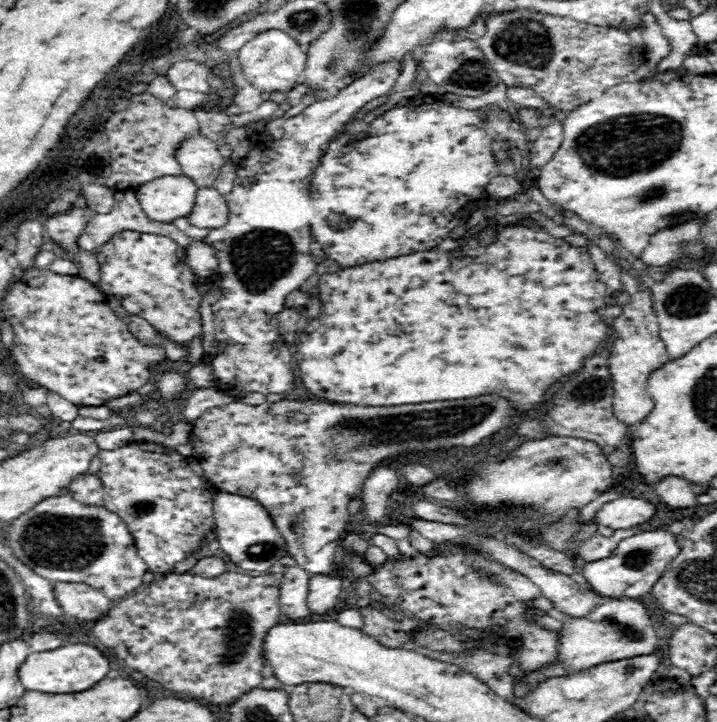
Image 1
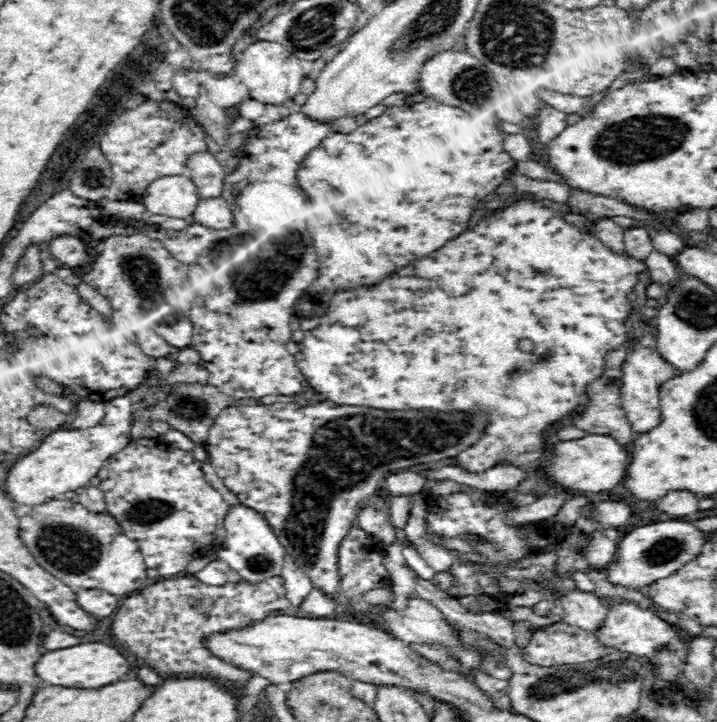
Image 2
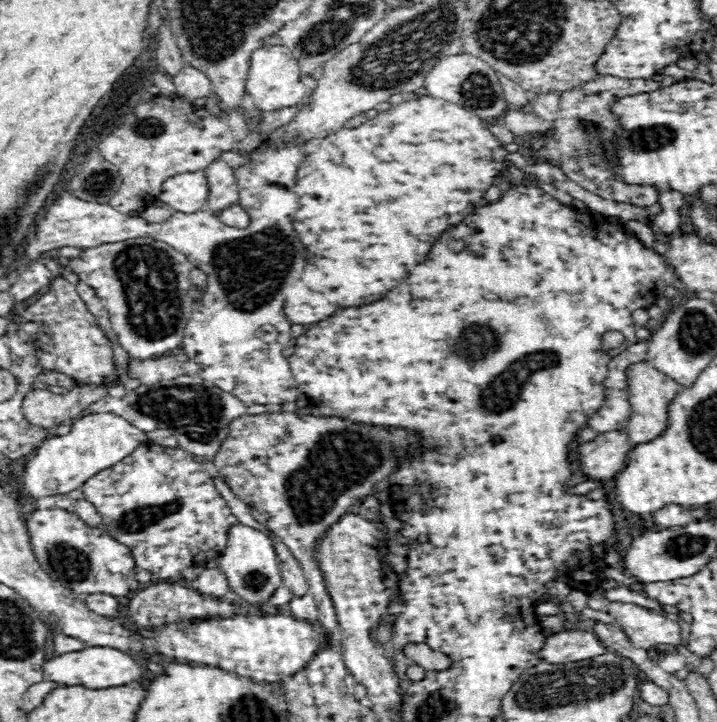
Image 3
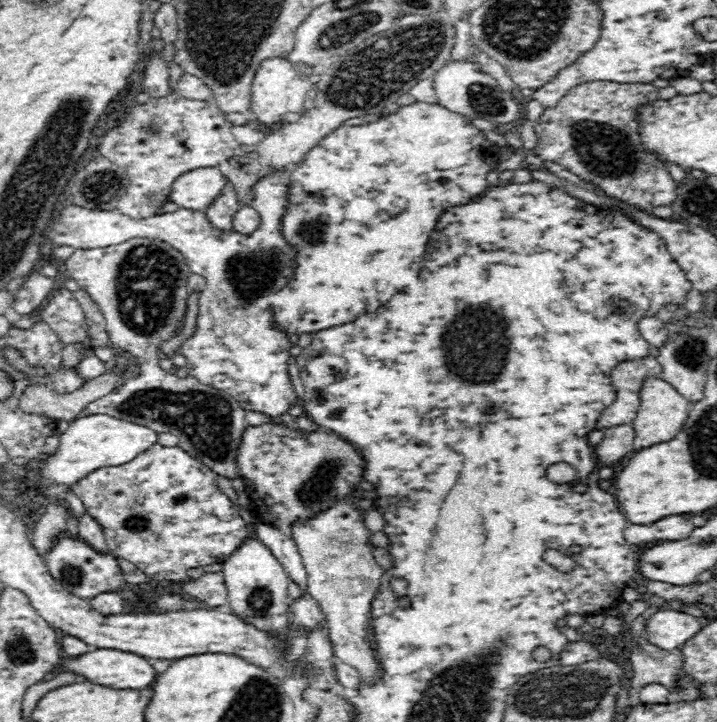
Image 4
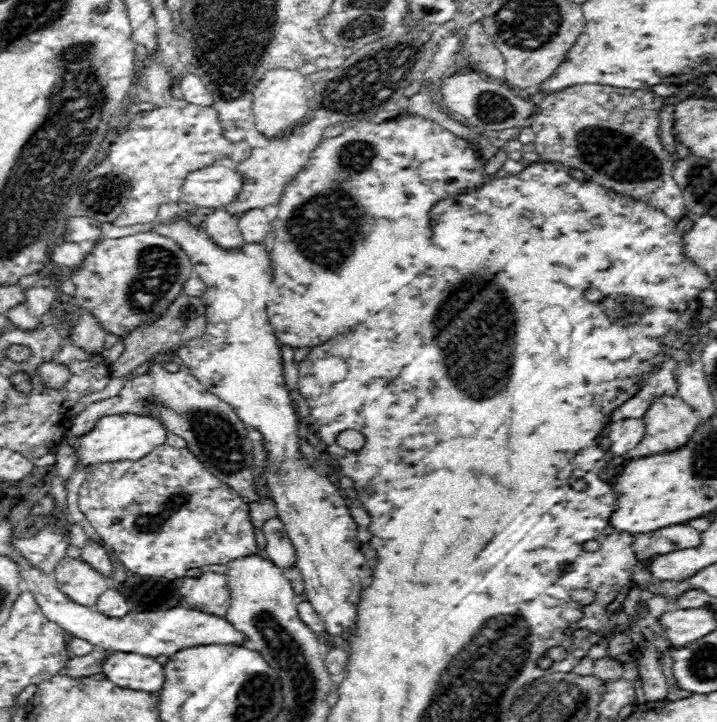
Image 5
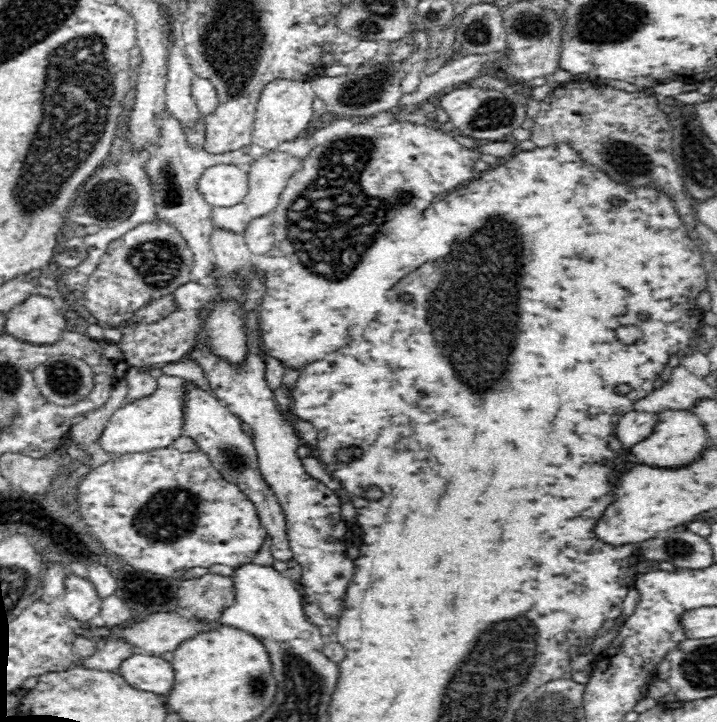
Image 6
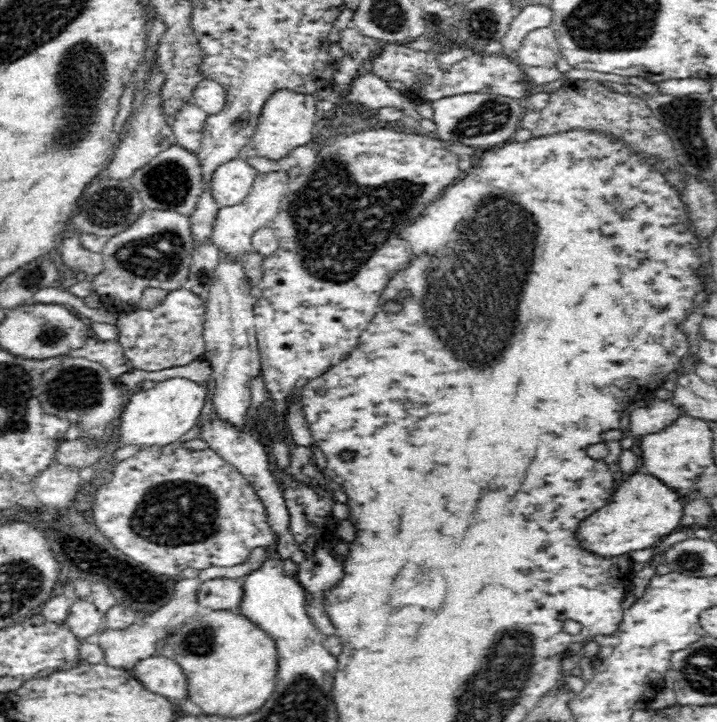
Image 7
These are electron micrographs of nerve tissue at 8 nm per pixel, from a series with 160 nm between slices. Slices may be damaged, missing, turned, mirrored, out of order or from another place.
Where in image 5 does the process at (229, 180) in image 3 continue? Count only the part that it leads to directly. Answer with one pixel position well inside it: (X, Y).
(222, 226)

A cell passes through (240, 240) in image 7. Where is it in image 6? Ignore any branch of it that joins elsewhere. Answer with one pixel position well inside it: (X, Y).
(267, 176)

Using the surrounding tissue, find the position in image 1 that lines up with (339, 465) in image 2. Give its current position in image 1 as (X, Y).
(335, 467)

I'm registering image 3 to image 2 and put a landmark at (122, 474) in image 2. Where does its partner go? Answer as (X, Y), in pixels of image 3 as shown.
(118, 476)

